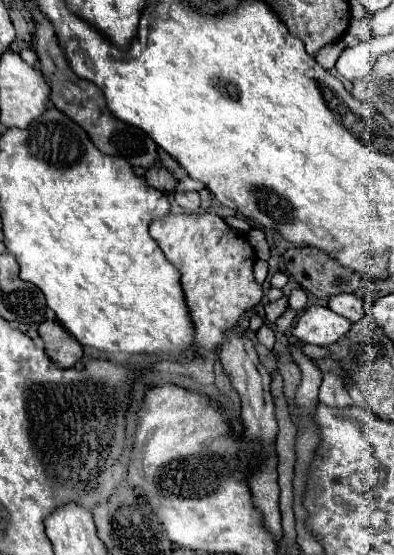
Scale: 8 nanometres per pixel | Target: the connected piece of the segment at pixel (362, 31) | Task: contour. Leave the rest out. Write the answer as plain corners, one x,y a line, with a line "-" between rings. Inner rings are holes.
364,17
364,19
352,19
352,23
348,25
348,33
350,35
354,35
358,41
362,41
362,43
366,43
366,41
370,41
372,39
372,23
370,23
370,19
368,17

